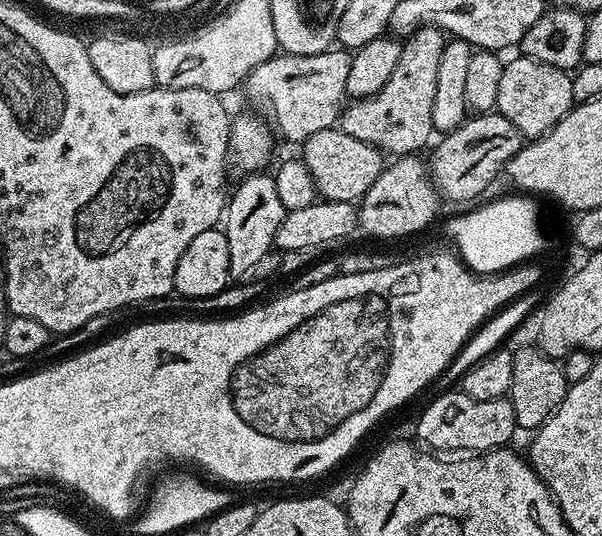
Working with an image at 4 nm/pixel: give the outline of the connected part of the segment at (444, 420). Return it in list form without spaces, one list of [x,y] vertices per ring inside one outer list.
[[[460,389],[447,391],[450,391],[447,395],[432,400],[418,419],[418,435],[427,443],[427,448],[438,453],[485,453],[505,448],[509,444],[506,442],[513,437],[518,427],[509,398],[472,401],[472,397]]]

